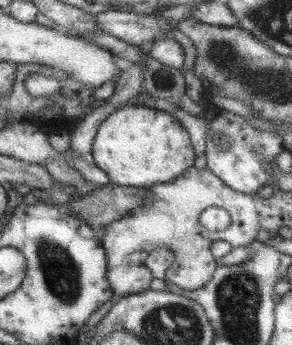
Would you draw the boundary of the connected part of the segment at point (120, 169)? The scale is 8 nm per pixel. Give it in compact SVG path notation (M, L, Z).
M141 104L118 108L101 124L89 156L112 183L144 189L182 176L196 159L190 135L179 120Z

